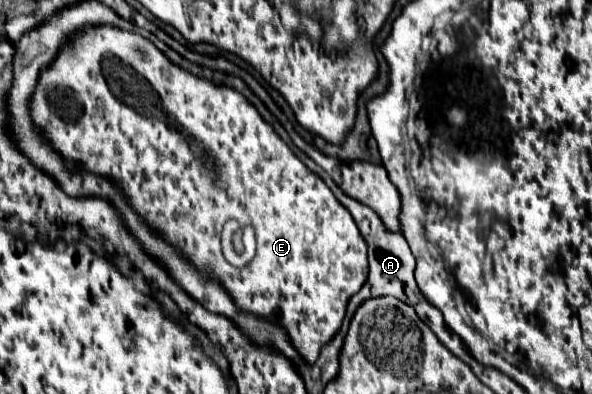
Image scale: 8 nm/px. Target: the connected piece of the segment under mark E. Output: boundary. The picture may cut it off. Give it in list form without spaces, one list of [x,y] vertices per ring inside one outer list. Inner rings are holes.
[[[96,27],[96,29],[86,29],[84,33],[76,35],[74,41],[64,47],[60,51],[60,57],[56,57],[54,65],[50,65],[42,77],[40,77],[40,87],[36,89],[36,97],[32,99],[32,115],[34,121],[44,129],[46,139],[52,141],[52,145],[68,159],[68,161],[76,161],[82,167],[86,167],[92,173],[98,175],[108,175],[112,177],[122,191],[128,195],[132,207],[154,227],[158,229],[166,241],[170,241],[172,245],[176,245],[196,267],[200,267],[200,271],[218,277],[220,281],[224,281],[224,287],[228,289],[228,293],[232,293],[234,301],[238,303],[238,307],[242,307],[244,311],[252,311],[258,315],[266,315],[270,319],[280,321],[288,333],[290,339],[294,343],[294,347],[298,349],[298,353],[314,363],[318,353],[320,353],[320,345],[324,345],[324,341],[330,341],[334,337],[334,333],[340,329],[340,321],[344,319],[344,305],[348,301],[348,297],[352,297],[352,293],[356,293],[360,289],[360,285],[364,285],[364,277],[368,275],[368,261],[366,261],[366,243],[360,237],[350,213],[338,203],[338,199],[334,199],[332,191],[328,189],[328,185],[316,177],[316,173],[310,173],[300,159],[296,159],[296,155],[290,151],[290,147],[274,133],[274,129],[262,121],[260,113],[256,113],[256,109],[252,111],[252,105],[248,105],[248,101],[244,101],[244,97],[240,97],[240,93],[236,93],[234,89],[224,89],[224,87],[216,87],[210,85],[210,81],[198,79],[190,73],[186,73],[184,69],[176,67],[174,63],[170,63],[148,39],[136,35],[136,33],[128,33],[128,31],[120,31],[120,29],[112,29],[112,27]],[[110,53],[110,81],[108,81],[108,73],[104,71],[104,63],[108,59]],[[222,125],[230,125],[230,129],[234,129],[232,133],[236,137],[222,137],[226,133],[222,133],[216,127]],[[236,219],[240,223],[240,229],[244,229],[246,225],[250,225],[256,233],[256,255],[250,263],[246,263],[244,267],[234,267],[226,261],[226,257],[222,255],[222,247],[220,247],[220,233],[226,221]]]

